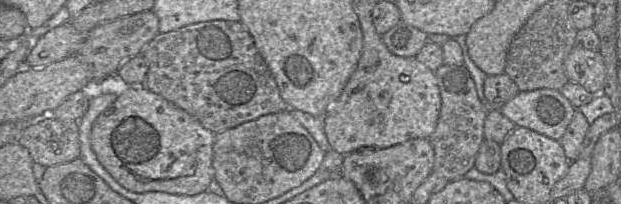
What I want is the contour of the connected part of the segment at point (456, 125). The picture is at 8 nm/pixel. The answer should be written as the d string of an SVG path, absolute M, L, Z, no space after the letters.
M443 64L434 73L440 89L441 108L436 129L428 138L434 149L433 171L452 181L465 178L465 174L474 167L479 147L485 139L484 121L488 112L480 101L474 80L464 64Z

